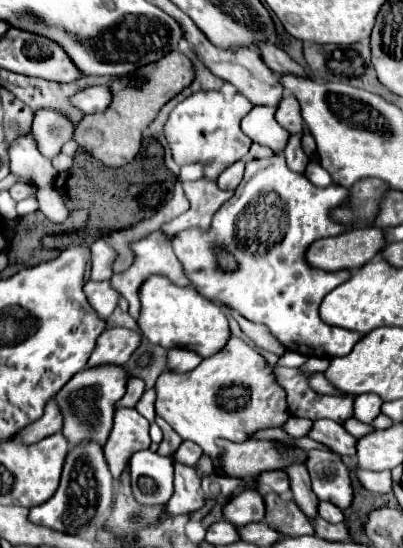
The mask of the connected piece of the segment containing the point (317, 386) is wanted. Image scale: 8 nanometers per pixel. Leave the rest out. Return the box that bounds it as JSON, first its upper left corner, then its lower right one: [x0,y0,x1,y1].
[310,373,344,395]

